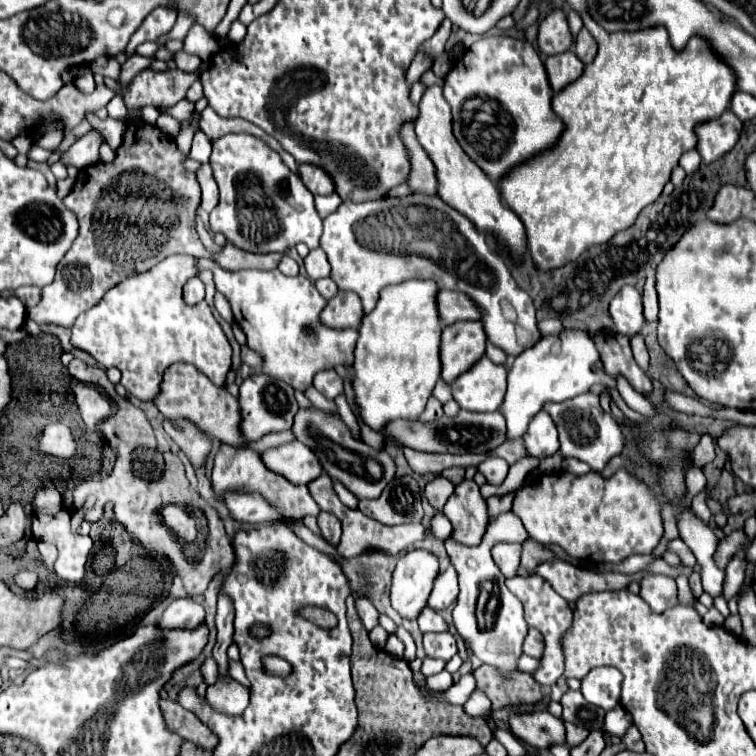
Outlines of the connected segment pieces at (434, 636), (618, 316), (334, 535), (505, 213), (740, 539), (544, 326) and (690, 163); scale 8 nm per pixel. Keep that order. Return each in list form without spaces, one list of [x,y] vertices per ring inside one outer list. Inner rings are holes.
[[[429,632],[423,635],[423,648],[426,657],[449,661],[457,654],[455,637],[449,632]]]
[[[627,285],[619,291],[619,295],[613,297],[611,301],[611,317],[615,321],[615,333],[633,337],[641,331],[645,317],[643,317],[643,305],[641,305],[641,293]]]
[[[319,513],[317,525],[319,525],[323,539],[339,539],[341,537],[341,523],[331,513]]]
[[[433,85],[425,91],[421,103],[419,103],[419,117],[415,121],[415,133],[421,143],[421,147],[427,151],[429,159],[435,163],[437,171],[437,193],[439,197],[457,209],[461,215],[465,215],[479,231],[493,235],[493,239],[499,243],[499,249],[503,255],[511,259],[513,265],[523,263],[525,253],[527,253],[527,235],[521,219],[501,201],[501,195],[497,191],[497,185],[483,175],[483,171],[467,159],[467,153],[459,147],[457,139],[453,137],[451,131],[451,109],[449,103],[445,101],[441,87]]]
[[[733,531],[725,539],[721,539],[721,545],[719,545],[719,563],[723,563],[723,567],[725,567],[727,559],[731,557],[731,553],[737,551],[741,545],[749,545],[749,539],[747,539],[745,531]]]
[[[543,319],[543,321],[537,323],[537,327],[539,327],[541,335],[547,335],[547,333],[553,335],[553,333],[559,333],[563,329],[563,325],[561,325],[559,319]]]
[[[693,149],[693,151],[687,151],[687,153],[683,153],[683,159],[679,161],[679,165],[685,169],[687,175],[691,175],[693,171],[699,169],[699,165],[701,165],[701,155],[699,155],[695,149]]]

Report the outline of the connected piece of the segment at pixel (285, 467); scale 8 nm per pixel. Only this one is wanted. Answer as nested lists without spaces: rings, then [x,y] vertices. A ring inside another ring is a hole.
[[[291,441],[291,443],[285,443],[283,447],[265,451],[261,453],[261,457],[271,471],[283,475],[295,485],[311,483],[323,471],[317,455],[301,441]]]

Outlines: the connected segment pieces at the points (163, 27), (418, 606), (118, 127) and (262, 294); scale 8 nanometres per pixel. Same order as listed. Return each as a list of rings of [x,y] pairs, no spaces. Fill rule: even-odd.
[[[157,7],[155,11],[151,11],[141,23],[141,27],[135,31],[135,35],[131,37],[125,53],[131,57],[139,43],[157,41],[161,35],[167,35],[175,25],[175,17],[177,17],[177,11],[171,7]]]
[[[413,549],[405,553],[393,573],[393,609],[405,619],[415,619],[425,609],[437,575],[439,559],[431,551]]]
[[[85,113],[85,117],[87,117],[87,121],[91,123],[93,129],[101,131],[101,135],[105,137],[105,143],[107,143],[111,149],[121,143],[121,139],[123,139],[123,127],[125,127],[123,121],[115,121],[115,119],[111,119],[111,117],[107,117],[107,119],[101,121],[101,119],[95,117],[93,113]]]
[[[199,259],[199,269],[211,269],[215,273],[217,291],[227,297],[235,321],[247,335],[247,347],[263,359],[261,373],[283,379],[303,393],[313,385],[313,377],[319,371],[335,369],[337,365],[353,367],[351,345],[357,343],[359,331],[323,327],[319,315],[325,309],[327,299],[321,297],[315,283],[305,275],[287,277],[279,269],[241,269],[229,273],[209,259]],[[307,327],[311,327],[313,333],[305,333]]]

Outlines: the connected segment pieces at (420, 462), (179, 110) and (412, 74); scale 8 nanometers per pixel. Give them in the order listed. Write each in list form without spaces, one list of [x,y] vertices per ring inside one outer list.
[[[401,447],[401,451],[403,451],[409,467],[419,475],[425,475],[425,473],[439,475],[443,469],[453,467],[451,457],[455,457],[455,455],[449,455],[449,453],[443,453],[443,455],[423,453],[423,451],[415,451],[415,449],[409,449],[409,447]]]
[[[187,99],[181,100],[181,103],[177,103],[175,107],[163,107],[161,111],[165,113],[165,115],[171,115],[173,119],[177,119],[177,121],[185,121],[189,115],[191,115],[191,111],[195,110],[195,103],[191,101],[187,101]]]
[[[419,53],[419,55],[413,59],[413,63],[411,63],[409,71],[407,71],[407,81],[409,81],[409,83],[415,83],[425,71],[431,69],[431,65],[433,65],[431,55],[429,55],[429,53]]]

